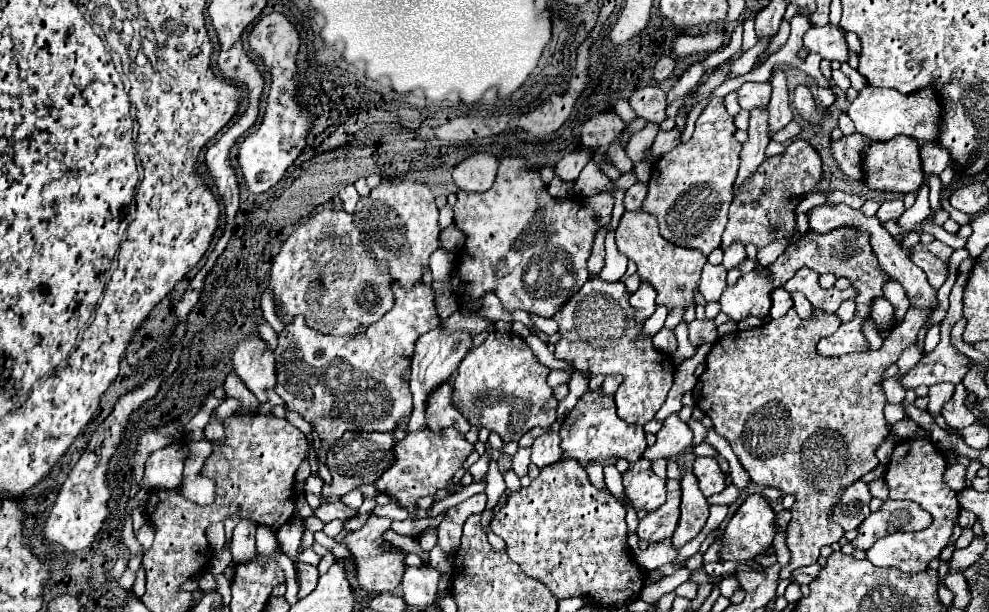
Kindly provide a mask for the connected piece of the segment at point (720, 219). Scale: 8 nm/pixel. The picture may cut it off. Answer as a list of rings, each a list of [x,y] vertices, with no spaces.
[[[715,98],[697,118],[693,138],[687,144],[675,146],[653,164],[643,210],[657,218],[661,236],[671,244],[697,248],[705,256],[719,248],[727,224],[727,210],[733,200],[731,186],[739,168],[741,144],[733,136],[735,130],[737,128],[723,106],[723,100]]]

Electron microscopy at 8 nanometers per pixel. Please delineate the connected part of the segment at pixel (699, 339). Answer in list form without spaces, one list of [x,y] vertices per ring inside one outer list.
[[[693,320],[689,324],[689,340],[693,346],[713,344],[719,338],[717,326],[713,320]]]

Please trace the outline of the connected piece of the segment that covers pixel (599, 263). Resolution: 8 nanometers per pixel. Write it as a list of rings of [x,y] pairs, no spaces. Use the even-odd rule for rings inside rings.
[[[601,228],[597,232],[597,238],[595,238],[595,246],[593,246],[593,252],[591,252],[591,258],[589,258],[589,274],[591,278],[597,278],[605,266],[605,228]]]

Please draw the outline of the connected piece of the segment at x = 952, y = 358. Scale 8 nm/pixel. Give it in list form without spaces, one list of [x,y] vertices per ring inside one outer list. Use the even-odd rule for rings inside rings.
[[[969,273],[958,274],[957,280],[952,287],[949,296],[950,304],[947,315],[940,324],[941,342],[939,342],[939,346],[937,346],[933,352],[925,354],[925,356],[921,358],[921,362],[919,362],[919,364],[909,372],[909,374],[905,374],[905,376],[901,378],[901,384],[903,384],[905,388],[917,388],[917,386],[923,386],[923,384],[925,384],[925,386],[933,386],[933,384],[939,384],[939,382],[959,384],[959,382],[963,380],[963,376],[967,374],[967,356],[965,356],[965,354],[961,354],[961,352],[953,346],[953,342],[951,342],[951,328],[957,320],[963,317],[962,298],[968,278]]]

